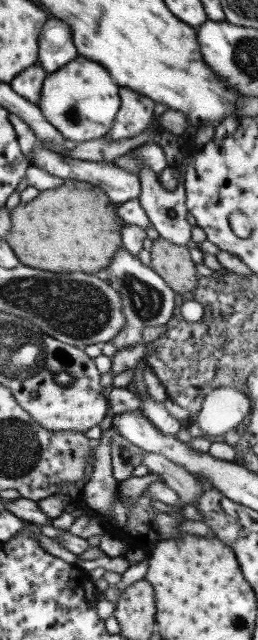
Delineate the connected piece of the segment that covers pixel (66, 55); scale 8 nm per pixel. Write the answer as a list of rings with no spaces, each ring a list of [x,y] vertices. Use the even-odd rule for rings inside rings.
[[[56,18],[46,20],[38,34],[38,66],[44,73],[52,73],[76,56],[70,28]]]

